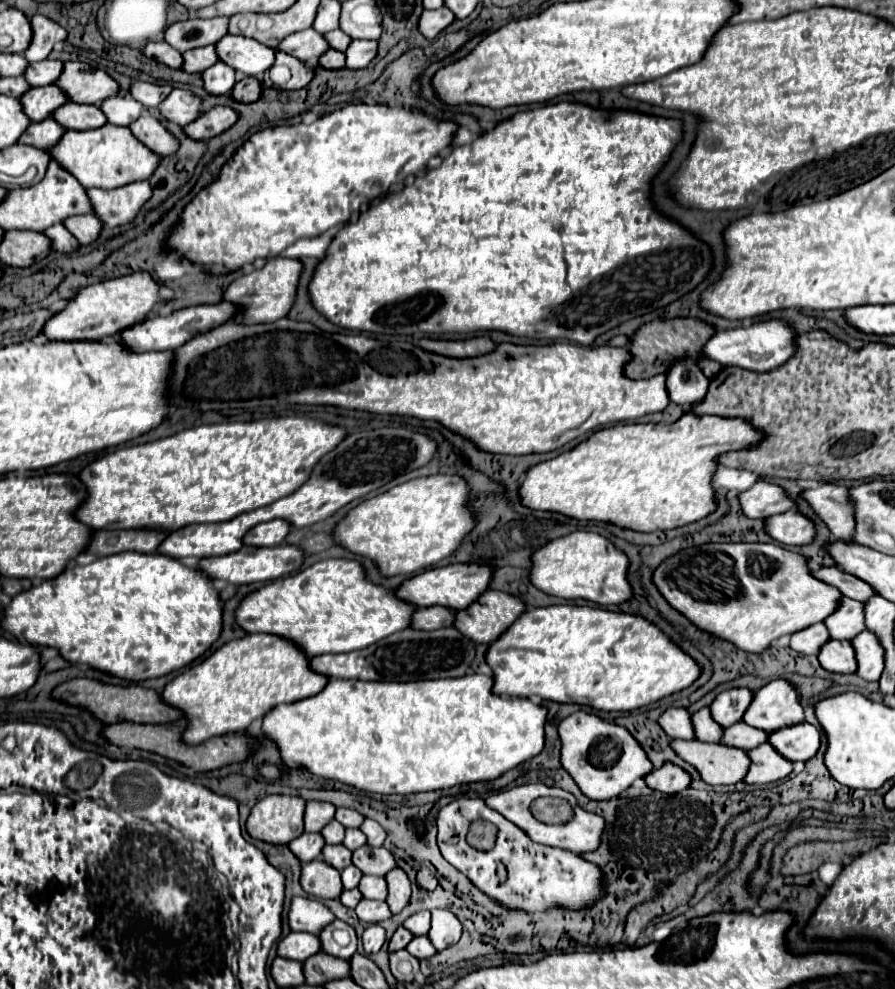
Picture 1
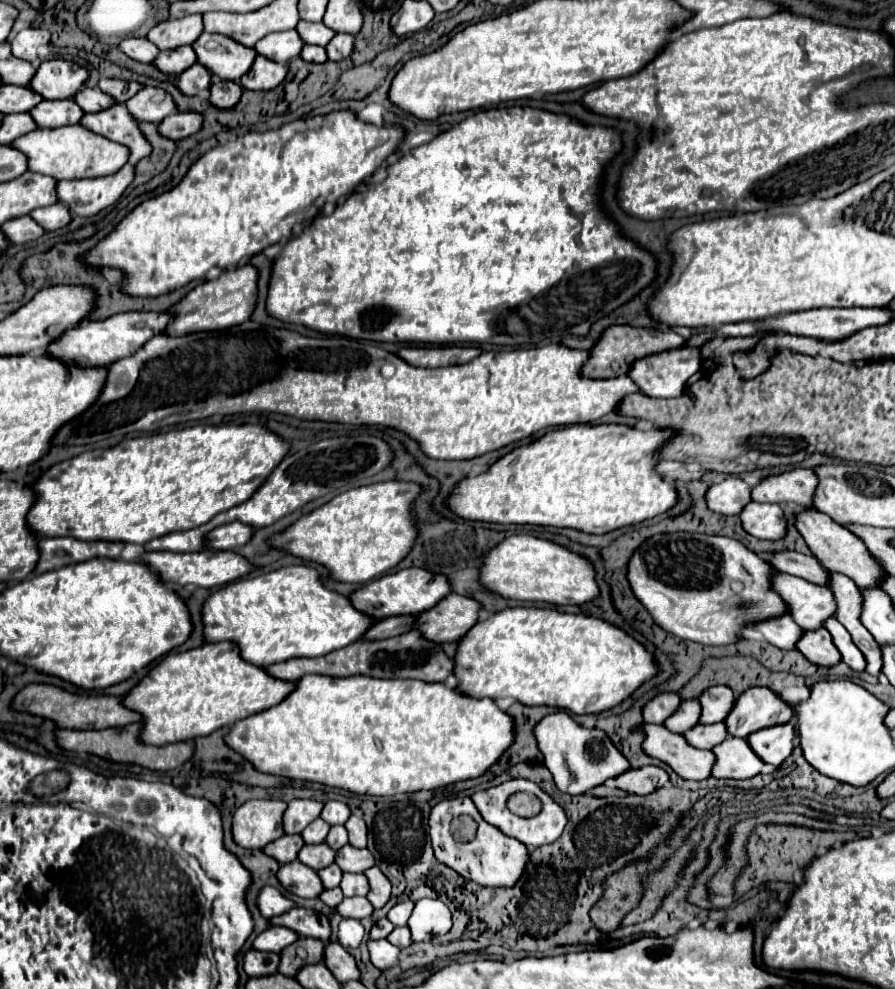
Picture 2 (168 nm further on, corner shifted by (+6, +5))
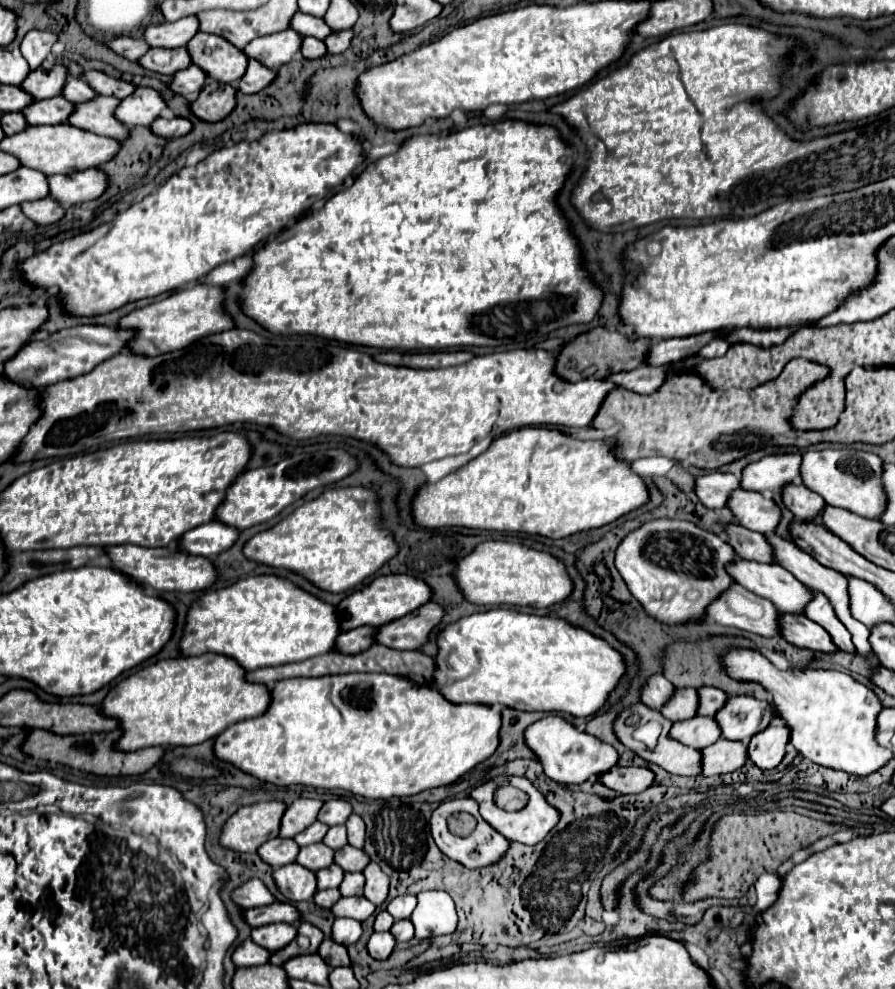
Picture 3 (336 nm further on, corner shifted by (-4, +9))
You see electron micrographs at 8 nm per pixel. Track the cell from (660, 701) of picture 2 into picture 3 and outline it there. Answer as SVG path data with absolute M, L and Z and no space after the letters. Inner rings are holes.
M653 675L647 679L647 685L641 691L641 701L651 709L661 711L671 695L675 695L675 685L663 679L663 675Z

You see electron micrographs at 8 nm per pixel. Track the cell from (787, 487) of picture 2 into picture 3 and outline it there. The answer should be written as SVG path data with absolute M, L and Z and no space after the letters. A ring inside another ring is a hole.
M769 455L757 463L743 469L741 487L747 491L783 491L791 483L801 483L799 479L801 455Z

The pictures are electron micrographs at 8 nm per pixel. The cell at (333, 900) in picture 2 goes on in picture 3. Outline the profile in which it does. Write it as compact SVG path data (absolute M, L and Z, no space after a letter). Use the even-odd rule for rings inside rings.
M327 889L327 891L319 891L319 893L315 895L315 903L317 903L319 907L325 907L325 909L333 907L333 905L337 903L337 899L341 899L341 895L339 895L339 891L337 891L337 889Z

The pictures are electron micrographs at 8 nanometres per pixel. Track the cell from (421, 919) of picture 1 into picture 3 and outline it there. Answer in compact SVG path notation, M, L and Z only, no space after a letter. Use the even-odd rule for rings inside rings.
M399 895L387 903L387 911L395 919L409 919L413 909L415 909L415 903L417 903L415 895Z

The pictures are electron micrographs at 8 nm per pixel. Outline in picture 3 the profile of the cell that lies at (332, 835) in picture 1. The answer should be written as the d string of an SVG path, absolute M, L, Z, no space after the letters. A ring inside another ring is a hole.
M315 821L313 825L309 825L305 831L301 831L299 835L295 835L295 841L303 847L303 845L311 845L311 843L319 843L319 841L323 841L323 837L325 837L325 833L327 833L329 829L325 827L325 823L319 823L319 821Z

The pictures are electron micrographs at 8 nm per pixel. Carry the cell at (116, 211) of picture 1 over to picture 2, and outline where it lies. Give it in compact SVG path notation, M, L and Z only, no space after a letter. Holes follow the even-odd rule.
M123 165L117 173L107 177L93 179L73 179L73 181L57 181L55 193L57 199L63 201L73 215L95 215L99 209L113 205L121 193L133 181L133 165Z

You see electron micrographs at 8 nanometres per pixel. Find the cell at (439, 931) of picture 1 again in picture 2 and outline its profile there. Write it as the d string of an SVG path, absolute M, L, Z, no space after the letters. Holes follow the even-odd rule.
M421 899L407 921L413 941L429 941L451 929L451 911L439 899Z

